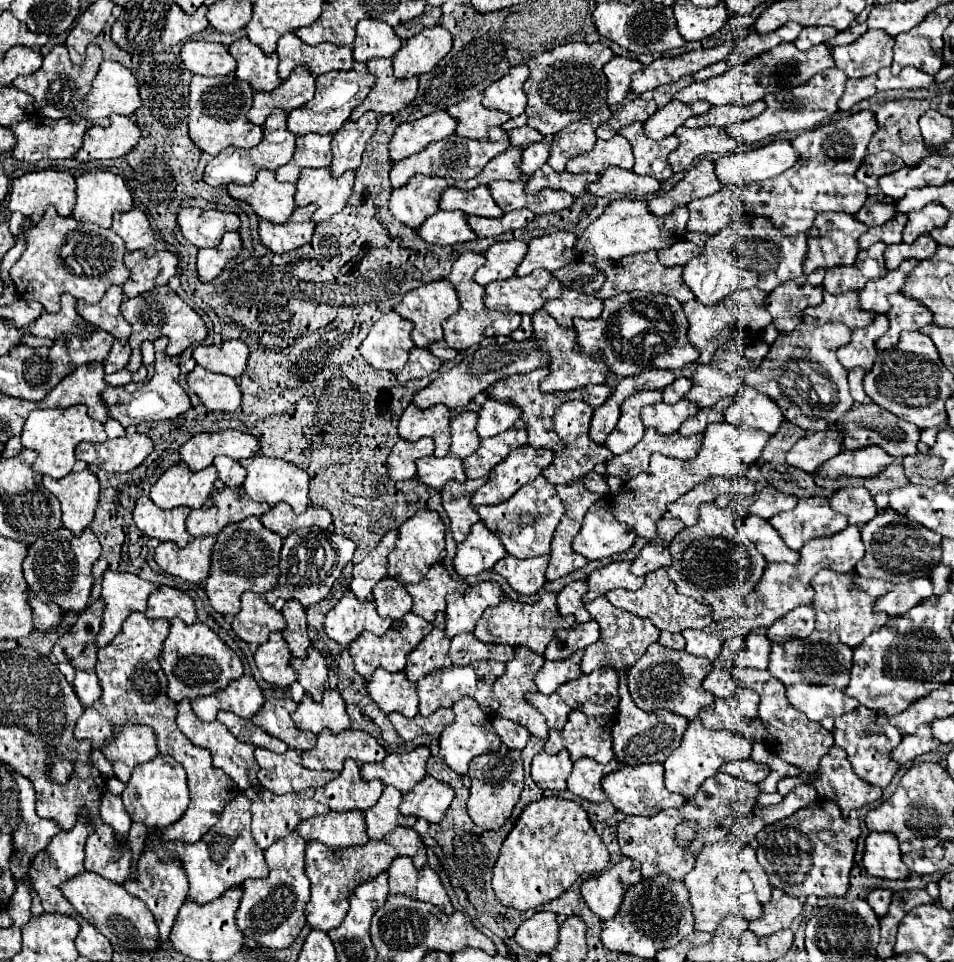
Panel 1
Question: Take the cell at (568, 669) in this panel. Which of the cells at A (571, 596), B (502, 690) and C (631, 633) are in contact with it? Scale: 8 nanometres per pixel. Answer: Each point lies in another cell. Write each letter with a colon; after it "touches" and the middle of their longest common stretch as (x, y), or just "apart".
A: apart
B: touches (535, 676)
C: touches (580, 663)

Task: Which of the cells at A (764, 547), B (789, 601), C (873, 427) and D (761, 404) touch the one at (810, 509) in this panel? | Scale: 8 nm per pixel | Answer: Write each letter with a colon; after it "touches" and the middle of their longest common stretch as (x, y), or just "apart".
A: touches (780, 537)
B: touches (823, 535)
C: apart
D: apart

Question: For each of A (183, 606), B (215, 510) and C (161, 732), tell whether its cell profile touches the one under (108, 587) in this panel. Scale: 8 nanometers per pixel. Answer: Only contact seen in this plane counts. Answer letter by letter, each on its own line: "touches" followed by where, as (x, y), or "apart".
A: touches (148, 599)
B: apart
C: touches (121, 626)

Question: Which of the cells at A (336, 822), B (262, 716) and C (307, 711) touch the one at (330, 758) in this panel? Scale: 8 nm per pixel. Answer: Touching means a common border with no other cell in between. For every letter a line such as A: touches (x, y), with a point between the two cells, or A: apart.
A: apart
B: touches (312, 747)
C: touches (332, 731)

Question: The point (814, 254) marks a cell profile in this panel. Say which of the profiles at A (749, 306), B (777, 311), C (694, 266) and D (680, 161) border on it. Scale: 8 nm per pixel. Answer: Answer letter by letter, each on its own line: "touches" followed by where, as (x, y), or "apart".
A: apart
B: touches (813, 271)
C: touches (806, 253)
D: apart

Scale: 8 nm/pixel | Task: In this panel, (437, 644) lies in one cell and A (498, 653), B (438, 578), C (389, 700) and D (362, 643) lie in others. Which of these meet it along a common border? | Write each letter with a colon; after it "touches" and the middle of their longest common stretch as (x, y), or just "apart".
A: touches (448, 652)
B: touches (436, 615)
C: touches (407, 678)
D: touches (416, 645)

